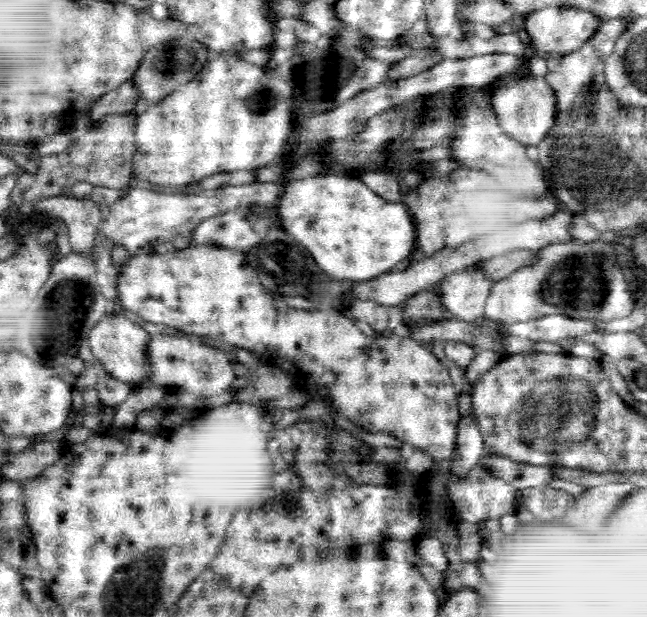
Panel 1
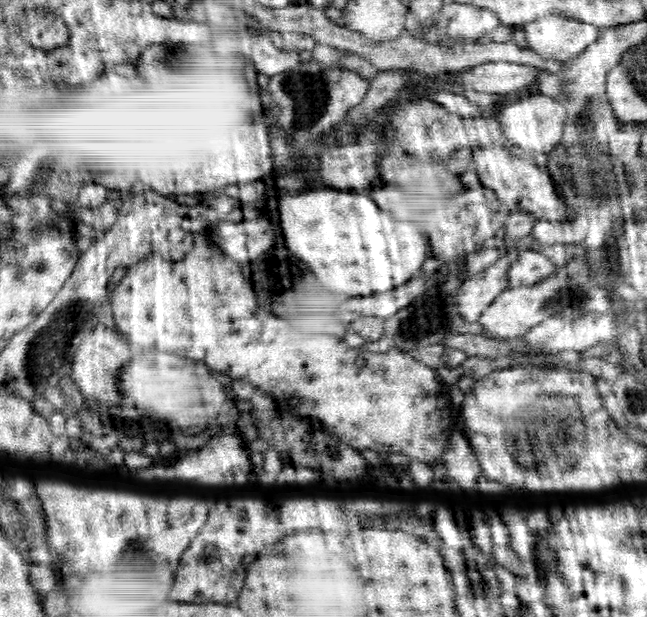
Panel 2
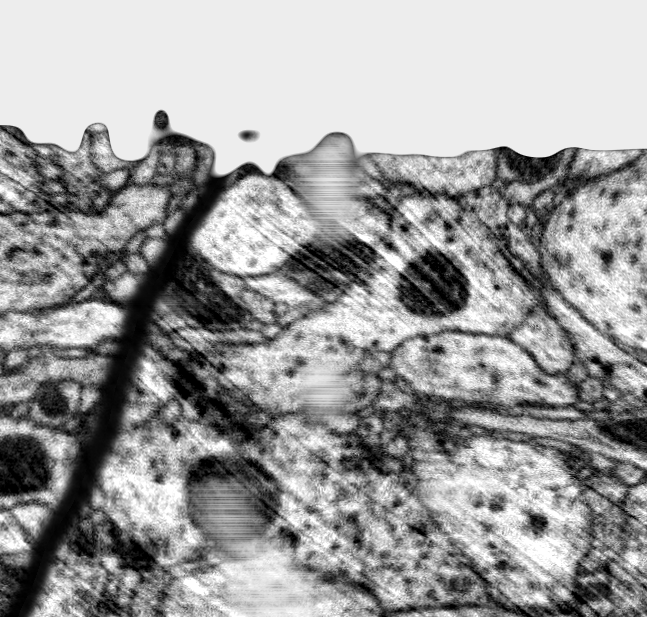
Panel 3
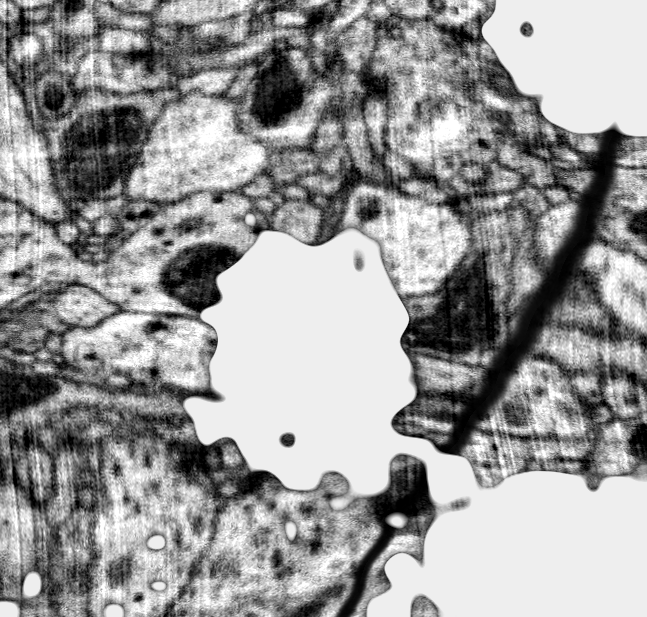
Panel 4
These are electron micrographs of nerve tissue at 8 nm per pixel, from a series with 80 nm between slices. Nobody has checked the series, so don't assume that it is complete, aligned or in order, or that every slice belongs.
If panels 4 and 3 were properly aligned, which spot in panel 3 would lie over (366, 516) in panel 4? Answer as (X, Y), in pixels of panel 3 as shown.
(288, 511)

